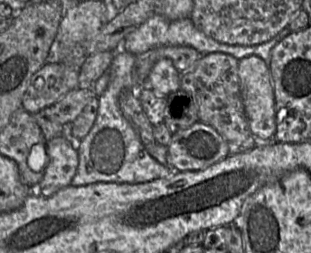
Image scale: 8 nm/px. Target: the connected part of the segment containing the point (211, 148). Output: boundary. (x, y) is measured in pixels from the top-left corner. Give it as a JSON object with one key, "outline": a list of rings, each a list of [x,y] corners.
{"outline":[[[199,120],[191,127],[173,134],[167,146],[167,163],[176,172],[204,170],[229,156],[224,138],[211,126]]]}

